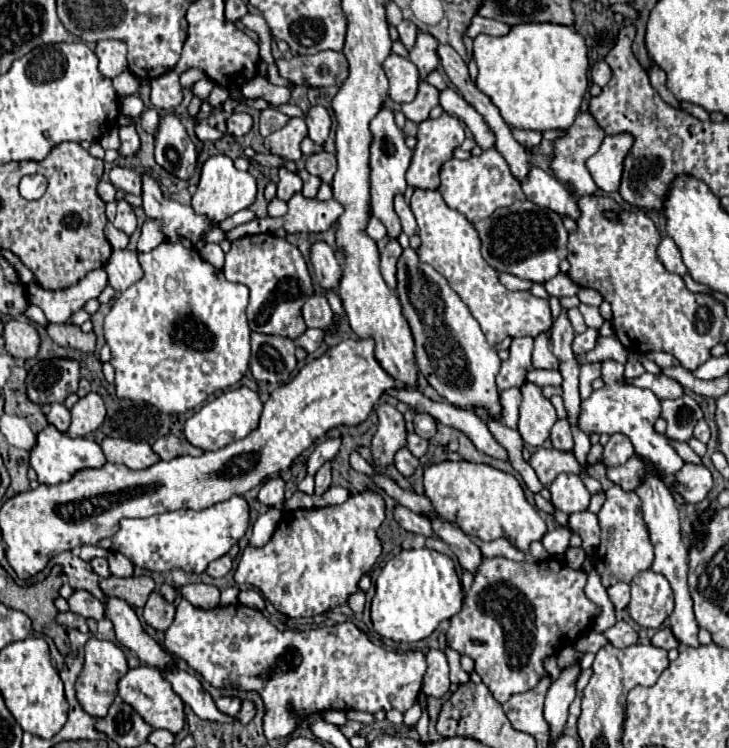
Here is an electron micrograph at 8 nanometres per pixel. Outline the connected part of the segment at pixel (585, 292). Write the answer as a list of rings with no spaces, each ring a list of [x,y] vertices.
[[[579,288],[577,298],[587,306],[599,306],[603,302],[601,294],[597,294],[597,290],[589,290],[589,288]]]

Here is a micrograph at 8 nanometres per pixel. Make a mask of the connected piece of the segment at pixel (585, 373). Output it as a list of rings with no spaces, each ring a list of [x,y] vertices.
[[[591,362],[591,364],[583,364],[583,366],[581,366],[581,376],[579,376],[579,380],[581,380],[582,400],[589,398],[589,394],[593,392],[591,382],[593,382],[595,378],[599,378],[599,374],[601,374],[601,362]]]

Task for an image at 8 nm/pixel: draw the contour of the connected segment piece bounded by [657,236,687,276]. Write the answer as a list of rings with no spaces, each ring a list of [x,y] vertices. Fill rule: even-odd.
[[[665,236],[665,238],[661,240],[661,244],[659,244],[659,248],[657,248],[657,256],[659,256],[661,264],[663,264],[669,272],[679,274],[679,276],[687,274],[687,268],[685,268],[683,260],[681,260],[681,252],[677,250],[677,244],[675,244],[669,236]]]

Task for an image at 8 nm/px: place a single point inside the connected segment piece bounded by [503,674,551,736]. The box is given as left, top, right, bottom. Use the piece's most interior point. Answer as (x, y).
(525, 711)

